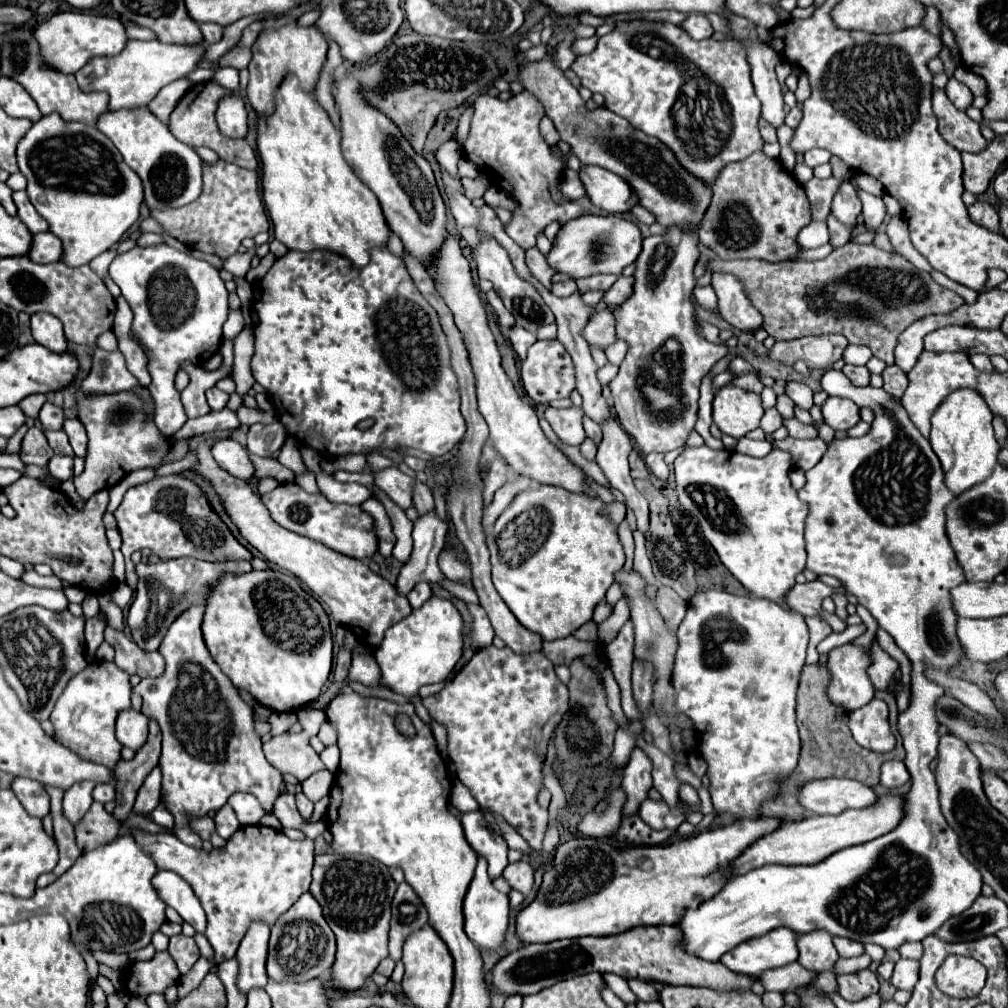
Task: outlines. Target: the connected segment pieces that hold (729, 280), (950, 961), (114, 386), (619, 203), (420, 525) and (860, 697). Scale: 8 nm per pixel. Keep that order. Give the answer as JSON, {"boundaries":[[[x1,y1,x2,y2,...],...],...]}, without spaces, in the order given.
{"boundaries":[[[714,273,712,287,716,291,718,311,724,321,728,321,732,327,740,331,756,329,762,325,762,315,746,299,740,281,734,279,734,275]],[[949,955,936,971,936,985,950,997,976,997,986,976,986,968,972,957]],[[100,347,94,349,92,369,82,381,84,393,112,393,134,389,140,383,124,365,124,357,120,351,104,351]],[[584,165,578,171,578,177,592,205,606,213,626,213,638,203,632,187,622,177,606,169,600,169,596,165]],[[436,511,418,515,414,521,414,551,408,565,402,567,396,587,406,595,418,581,446,581,446,575,436,563,436,553,442,551,446,543,448,525,438,517]],[[852,643,830,651,828,669,832,673,832,683,828,697,832,703,853,711,874,698,874,687,864,671,868,659,870,651]]]}

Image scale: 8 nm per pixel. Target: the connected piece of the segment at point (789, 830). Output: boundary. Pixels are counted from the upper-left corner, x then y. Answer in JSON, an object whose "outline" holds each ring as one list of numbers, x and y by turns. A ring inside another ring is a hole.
{"outline":[[882,795,876,807,848,809,840,815,820,815,794,823,782,823,776,831,760,837,742,855,732,859,728,879,764,865,814,865,840,849,872,841,896,827,896,823,902,819,902,803,904,799,898,795]]}

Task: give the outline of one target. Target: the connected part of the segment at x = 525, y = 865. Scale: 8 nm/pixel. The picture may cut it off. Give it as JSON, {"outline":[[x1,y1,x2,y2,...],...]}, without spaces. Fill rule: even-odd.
{"outline":[[520,859,516,863,510,863,506,869,504,869,504,879,510,883,510,887,522,891,524,895,532,889,532,883,534,883,534,877,532,877,534,869,532,865,526,861,526,859]]}

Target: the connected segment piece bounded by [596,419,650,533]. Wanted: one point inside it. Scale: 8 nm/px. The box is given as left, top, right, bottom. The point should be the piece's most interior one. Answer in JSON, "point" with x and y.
{"point":[613,452]}

